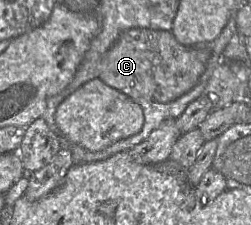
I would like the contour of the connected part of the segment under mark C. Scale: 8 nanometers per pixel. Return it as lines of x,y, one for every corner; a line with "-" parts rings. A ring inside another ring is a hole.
131,28
119,36
102,59
98,78
130,98
168,103
196,85
209,57
207,49
182,45
170,31

